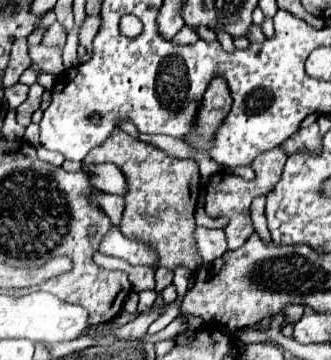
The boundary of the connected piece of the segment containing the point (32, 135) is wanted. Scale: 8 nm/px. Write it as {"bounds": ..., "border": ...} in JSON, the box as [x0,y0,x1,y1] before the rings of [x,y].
{"bounds":[23,123,40,148],"border":[[[31,123],[29,124],[29,126],[27,126],[25,130],[23,140],[37,148],[40,146],[39,135],[40,135],[39,126],[35,123]]]}

